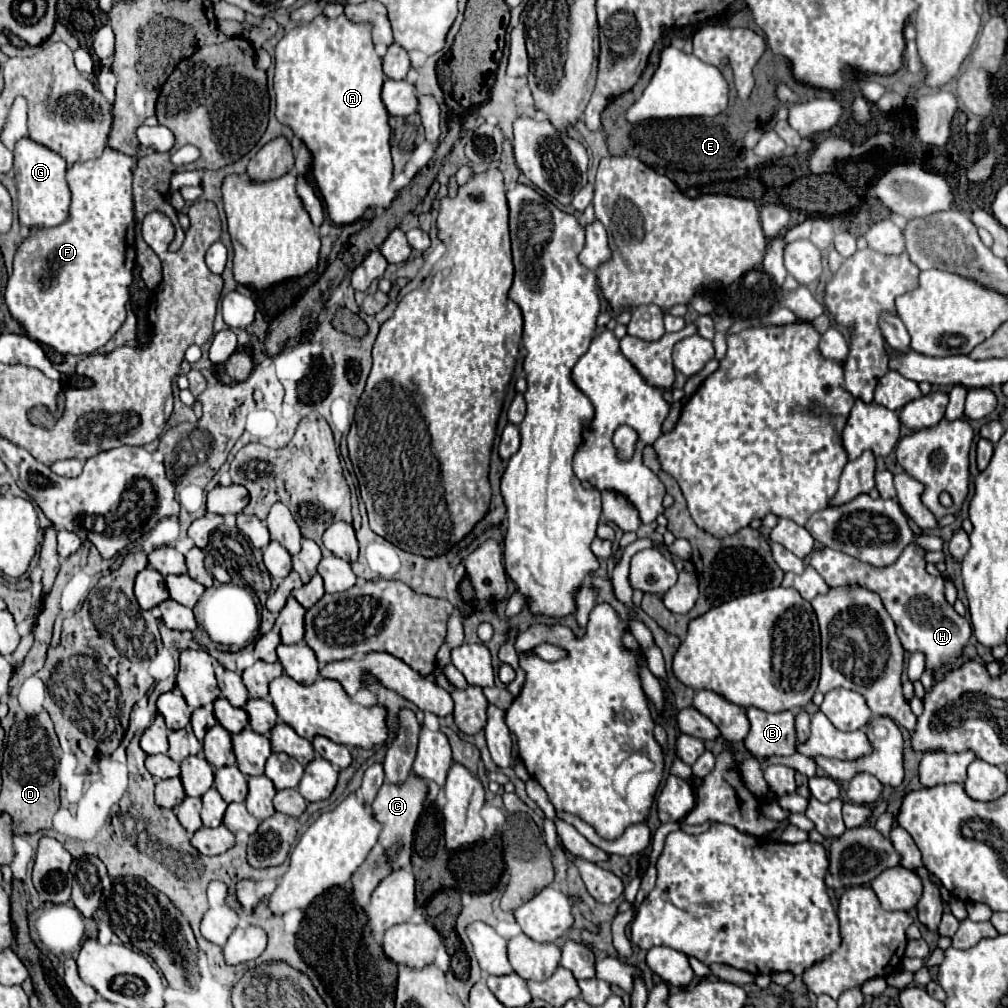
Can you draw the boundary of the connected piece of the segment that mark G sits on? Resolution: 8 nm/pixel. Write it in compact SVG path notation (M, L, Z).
M23 135L15 149L13 149L13 157L15 157L15 183L19 189L19 221L25 229L31 229L33 225L39 227L55 227L59 223L63 223L67 219L67 211L69 211L69 203L71 203L71 193L69 193L69 185L65 181L65 159L47 149L45 145L39 145L35 141L31 141L27 135Z

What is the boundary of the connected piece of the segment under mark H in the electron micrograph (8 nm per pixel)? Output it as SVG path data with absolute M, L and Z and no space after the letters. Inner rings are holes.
M909 543L899 559L887 567L873 567L861 563L859 559L843 553L833 551L829 547L815 549L811 553L811 567L825 579L829 587L839 585L861 585L881 595L885 609L893 617L897 625L897 635L901 639L903 649L911 655L921 651L925 655L925 667L935 673L945 665L951 665L961 657L963 647L971 637L971 625L965 617L961 617L953 605L947 603L943 595L943 577L933 577L925 571L925 549L917 543Z

